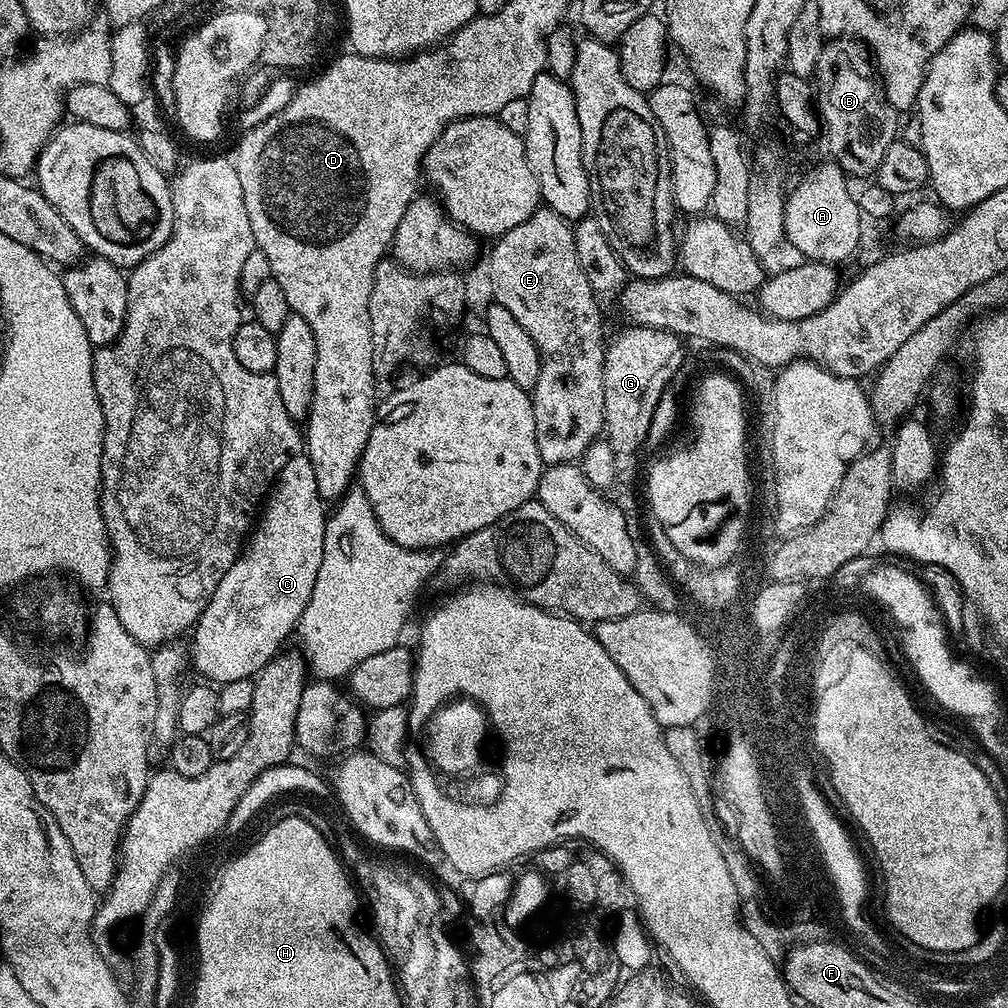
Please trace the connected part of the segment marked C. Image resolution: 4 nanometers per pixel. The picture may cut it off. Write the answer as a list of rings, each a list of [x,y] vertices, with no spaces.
[[[307,454],[291,456],[276,475],[276,483],[272,485],[270,495],[259,513],[258,523],[253,527],[234,566],[222,574],[222,582],[218,582],[214,594],[204,607],[204,613],[196,619],[191,629],[190,664],[204,675],[201,677],[212,682],[255,677],[261,668],[276,659],[283,649],[280,647],[284,639],[297,631],[302,614],[312,600],[318,566],[322,566],[326,523],[324,508],[326,502],[318,494],[318,482],[314,478],[310,458]]]

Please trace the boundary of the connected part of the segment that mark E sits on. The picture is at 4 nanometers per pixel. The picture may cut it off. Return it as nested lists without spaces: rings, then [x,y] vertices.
[[[541,206],[526,222],[514,226],[506,235],[495,241],[488,256],[488,284],[492,287],[491,299],[506,306],[514,318],[518,318],[526,334],[534,338],[534,346],[540,351],[542,370],[538,370],[538,382],[530,389],[534,410],[534,434],[538,442],[538,454],[545,465],[574,464],[586,454],[591,444],[597,443],[604,432],[604,350],[606,335],[600,321],[601,301],[593,292],[582,266],[578,266],[574,246],[574,228],[553,208]]]

